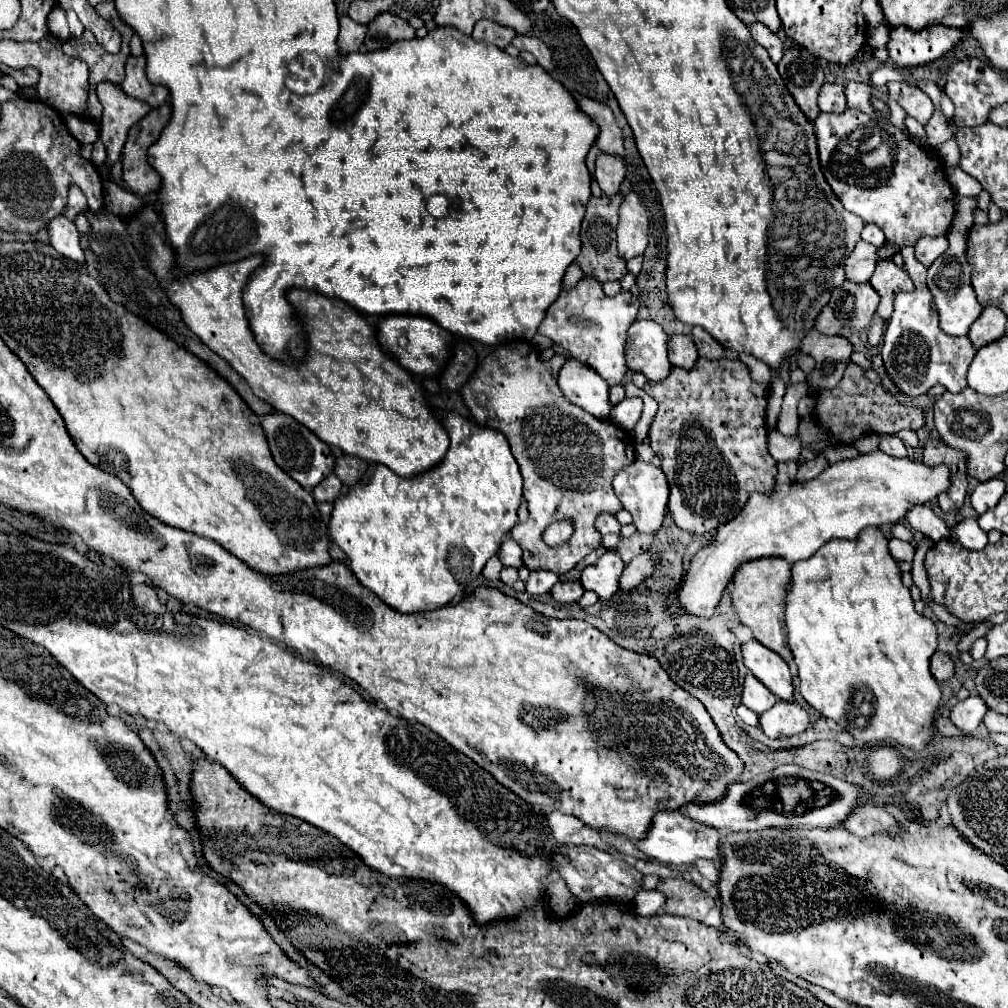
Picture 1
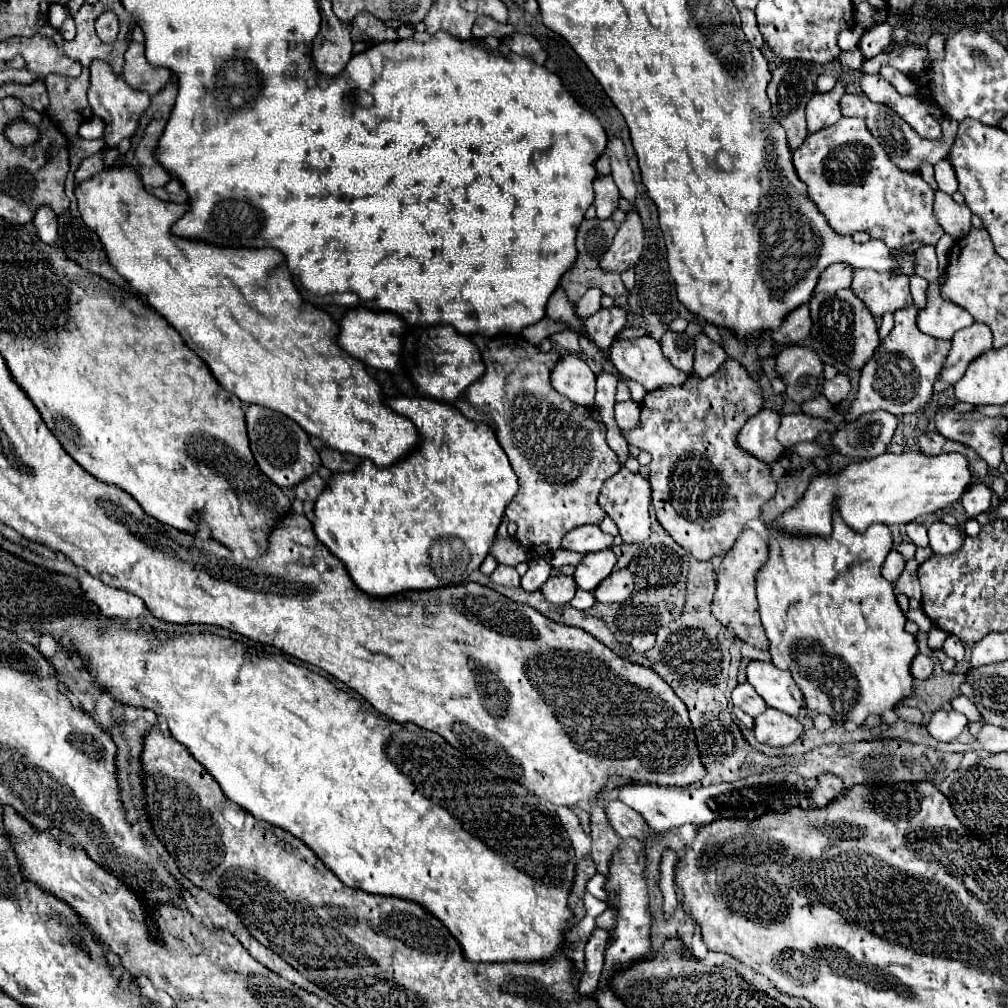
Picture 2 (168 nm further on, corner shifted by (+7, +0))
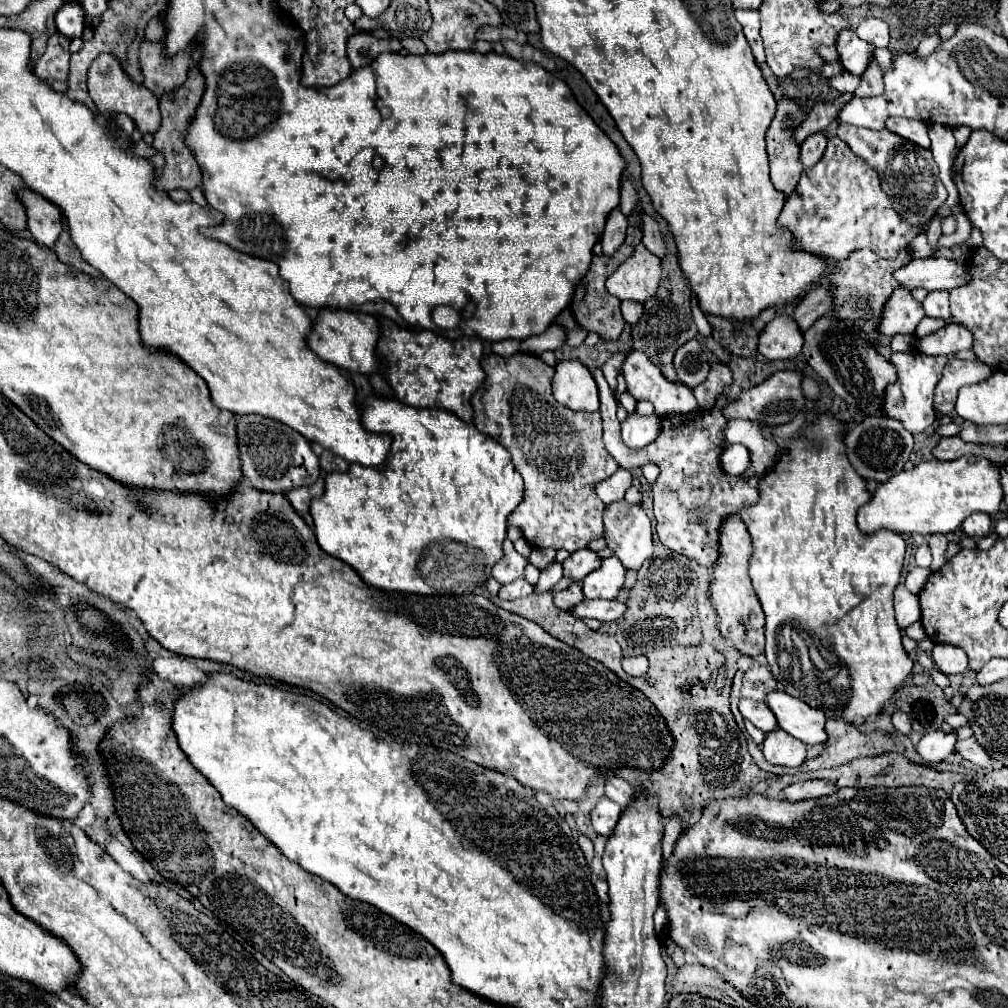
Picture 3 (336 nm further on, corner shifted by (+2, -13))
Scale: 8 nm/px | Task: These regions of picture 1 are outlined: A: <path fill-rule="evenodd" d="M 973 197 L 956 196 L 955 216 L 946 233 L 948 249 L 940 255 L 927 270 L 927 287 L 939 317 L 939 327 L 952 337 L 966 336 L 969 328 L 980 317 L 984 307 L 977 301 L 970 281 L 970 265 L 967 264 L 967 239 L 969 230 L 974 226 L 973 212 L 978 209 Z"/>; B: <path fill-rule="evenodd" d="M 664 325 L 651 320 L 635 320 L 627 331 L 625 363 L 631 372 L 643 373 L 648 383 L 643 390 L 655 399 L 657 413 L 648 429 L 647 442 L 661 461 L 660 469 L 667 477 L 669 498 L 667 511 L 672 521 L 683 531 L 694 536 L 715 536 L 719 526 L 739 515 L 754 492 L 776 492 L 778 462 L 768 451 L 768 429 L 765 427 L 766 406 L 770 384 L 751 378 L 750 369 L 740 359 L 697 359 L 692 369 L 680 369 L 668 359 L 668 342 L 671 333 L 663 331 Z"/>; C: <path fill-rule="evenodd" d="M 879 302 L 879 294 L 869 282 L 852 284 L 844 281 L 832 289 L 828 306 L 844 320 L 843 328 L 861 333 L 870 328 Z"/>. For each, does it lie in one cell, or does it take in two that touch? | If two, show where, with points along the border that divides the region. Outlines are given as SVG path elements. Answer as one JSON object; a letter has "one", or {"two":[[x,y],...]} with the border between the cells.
{"A":"one","B":{"two":[[674,366],[665,377],[648,382]]},"C":"one"}

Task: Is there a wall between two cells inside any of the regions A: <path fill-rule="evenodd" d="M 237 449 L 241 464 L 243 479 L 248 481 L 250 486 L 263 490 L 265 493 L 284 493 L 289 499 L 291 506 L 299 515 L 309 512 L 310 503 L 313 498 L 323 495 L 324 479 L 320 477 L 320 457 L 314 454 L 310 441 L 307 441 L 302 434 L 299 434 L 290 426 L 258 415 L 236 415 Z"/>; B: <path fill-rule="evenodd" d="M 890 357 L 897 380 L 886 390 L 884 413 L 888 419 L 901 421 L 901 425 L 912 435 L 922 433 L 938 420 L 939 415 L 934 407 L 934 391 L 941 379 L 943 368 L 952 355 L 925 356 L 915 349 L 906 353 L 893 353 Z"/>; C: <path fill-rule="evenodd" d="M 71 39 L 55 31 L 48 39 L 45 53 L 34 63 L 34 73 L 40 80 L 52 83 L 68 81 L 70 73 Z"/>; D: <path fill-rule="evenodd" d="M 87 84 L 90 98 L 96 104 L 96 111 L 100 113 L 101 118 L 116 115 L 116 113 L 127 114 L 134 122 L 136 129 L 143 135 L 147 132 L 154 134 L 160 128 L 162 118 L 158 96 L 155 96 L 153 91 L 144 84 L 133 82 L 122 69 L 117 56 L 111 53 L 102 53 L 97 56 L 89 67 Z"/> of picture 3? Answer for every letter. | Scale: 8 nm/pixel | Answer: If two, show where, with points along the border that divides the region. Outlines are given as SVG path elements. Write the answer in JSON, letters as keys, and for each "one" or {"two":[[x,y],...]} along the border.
{"A":{"two":[[320,477],[311,484],[299,485],[283,492]]},"B":"one","C":"one","D":"one"}

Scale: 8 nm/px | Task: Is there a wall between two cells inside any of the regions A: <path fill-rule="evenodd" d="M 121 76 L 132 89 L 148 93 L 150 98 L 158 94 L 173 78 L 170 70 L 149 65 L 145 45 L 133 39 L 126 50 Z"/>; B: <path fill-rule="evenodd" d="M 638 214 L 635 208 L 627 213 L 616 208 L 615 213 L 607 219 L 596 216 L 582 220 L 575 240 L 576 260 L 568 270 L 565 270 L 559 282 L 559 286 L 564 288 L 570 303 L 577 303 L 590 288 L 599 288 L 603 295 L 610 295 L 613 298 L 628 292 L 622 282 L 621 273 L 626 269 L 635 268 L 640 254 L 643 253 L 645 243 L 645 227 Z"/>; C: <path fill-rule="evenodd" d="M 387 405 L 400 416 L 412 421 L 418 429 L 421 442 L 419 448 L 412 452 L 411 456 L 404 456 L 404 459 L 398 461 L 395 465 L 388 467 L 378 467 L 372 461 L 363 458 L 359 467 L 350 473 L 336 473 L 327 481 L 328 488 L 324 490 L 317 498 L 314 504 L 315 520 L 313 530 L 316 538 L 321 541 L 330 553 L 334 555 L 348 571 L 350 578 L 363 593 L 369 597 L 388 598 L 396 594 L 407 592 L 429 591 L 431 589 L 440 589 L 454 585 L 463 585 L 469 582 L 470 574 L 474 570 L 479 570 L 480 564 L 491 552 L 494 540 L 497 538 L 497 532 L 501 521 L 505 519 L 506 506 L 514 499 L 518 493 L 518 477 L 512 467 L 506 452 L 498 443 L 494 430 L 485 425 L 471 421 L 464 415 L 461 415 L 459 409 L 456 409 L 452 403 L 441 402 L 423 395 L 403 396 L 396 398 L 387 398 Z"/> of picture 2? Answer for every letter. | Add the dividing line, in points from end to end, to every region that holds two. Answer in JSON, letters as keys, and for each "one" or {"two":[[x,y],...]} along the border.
{"A":"one","B":{"two":[[625,213],[609,247],[599,258],[599,265],[602,268],[620,274]]},"C":"one"}

